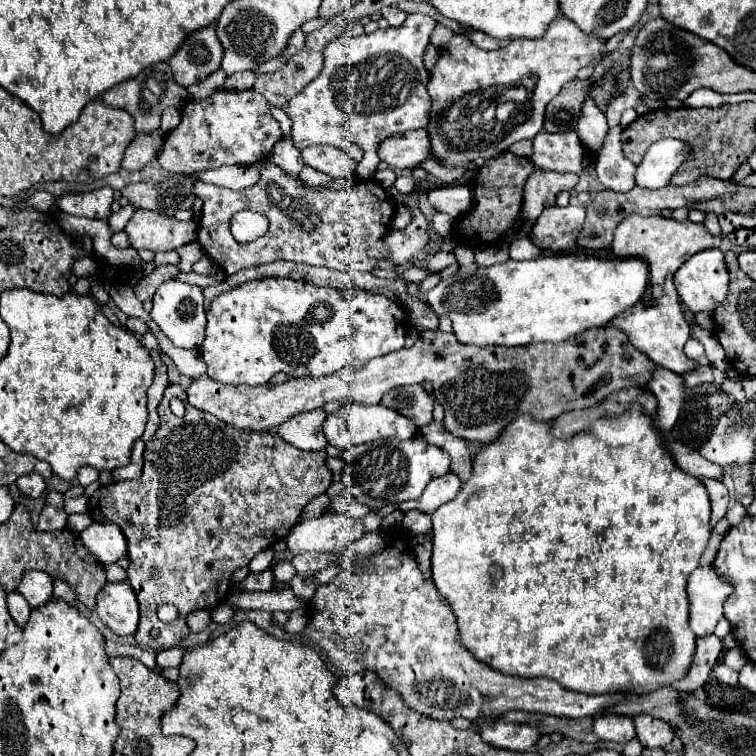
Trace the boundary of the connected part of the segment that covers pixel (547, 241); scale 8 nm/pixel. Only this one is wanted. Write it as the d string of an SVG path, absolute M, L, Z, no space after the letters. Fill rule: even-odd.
M551 205L535 221L533 243L539 245L541 249L553 249L553 251L571 249L575 245L577 235L581 233L583 219L585 219L585 207Z

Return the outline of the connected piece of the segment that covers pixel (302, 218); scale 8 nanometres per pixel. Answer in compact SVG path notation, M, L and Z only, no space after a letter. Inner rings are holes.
M267 159L257 163L257 169L261 173L259 181L241 191L195 183L195 195L203 199L197 239L207 257L225 273L231 275L279 259L337 271L371 271L375 261L385 259L383 235L391 227L395 207L375 181L359 181L345 189L311 189ZM245 209L265 215L269 229L251 243L237 243L231 235L231 217Z

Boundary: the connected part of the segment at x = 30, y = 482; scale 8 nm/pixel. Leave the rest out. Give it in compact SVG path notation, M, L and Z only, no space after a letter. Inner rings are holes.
M29 473L17 479L17 487L29 497L39 497L45 491L45 479L39 473Z

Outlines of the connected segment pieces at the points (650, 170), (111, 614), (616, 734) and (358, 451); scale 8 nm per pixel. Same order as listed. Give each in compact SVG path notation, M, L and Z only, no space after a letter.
M661 139L649 147L643 161L637 165L635 181L645 189L661 189L669 183L671 175L689 159L689 145L677 139Z
M127 581L107 583L97 595L101 621L117 635L133 635L139 625L139 601Z
M601 715L593 719L591 731L601 739L601 741L613 741L613 743L629 743L635 737L635 727L633 719L627 715Z
M411 437L407 441L401 439L381 439L375 443L365 443L357 447L349 447L341 453L345 461L343 483L347 491L367 505L369 509L379 509L391 503L403 503L419 499L425 485L449 471L449 455L433 445L427 445L419 437Z

